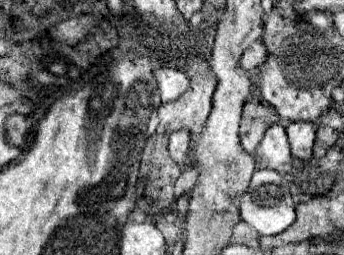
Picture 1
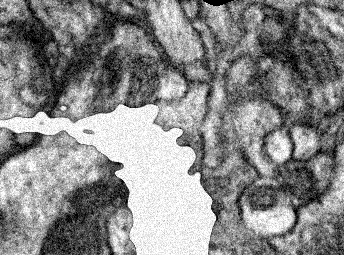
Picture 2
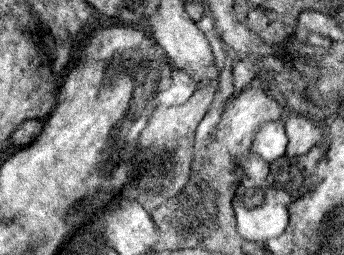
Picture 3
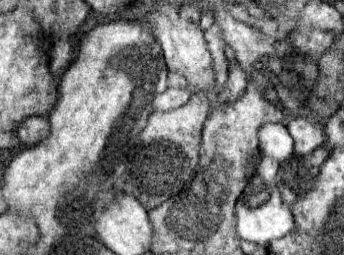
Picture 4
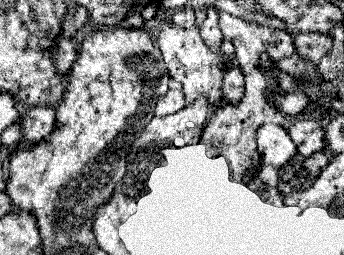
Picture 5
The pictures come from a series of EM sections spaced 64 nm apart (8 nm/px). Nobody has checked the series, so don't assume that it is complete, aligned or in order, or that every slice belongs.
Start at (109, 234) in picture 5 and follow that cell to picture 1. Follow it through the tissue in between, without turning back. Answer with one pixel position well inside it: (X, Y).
(143, 250)

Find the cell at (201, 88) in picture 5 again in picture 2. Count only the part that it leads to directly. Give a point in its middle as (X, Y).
(166, 14)

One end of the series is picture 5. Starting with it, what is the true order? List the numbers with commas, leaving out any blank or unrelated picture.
5, 4, 3, 2, 1

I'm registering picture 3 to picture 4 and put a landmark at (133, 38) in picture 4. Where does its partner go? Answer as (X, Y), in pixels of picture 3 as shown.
(136, 42)

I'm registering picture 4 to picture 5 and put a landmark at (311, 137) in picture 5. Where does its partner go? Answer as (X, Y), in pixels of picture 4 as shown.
(310, 132)

